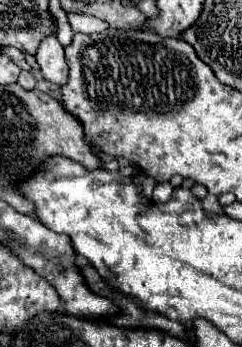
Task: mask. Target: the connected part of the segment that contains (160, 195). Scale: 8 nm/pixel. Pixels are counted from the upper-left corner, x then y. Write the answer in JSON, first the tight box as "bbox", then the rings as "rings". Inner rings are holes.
{"bbox":[153,181,173,203],"rings":[[[163,181],[163,183],[157,183],[157,187],[153,191],[153,199],[155,199],[155,203],[161,203],[161,201],[169,199],[171,193],[173,193],[173,187],[169,185],[169,181]]]}

